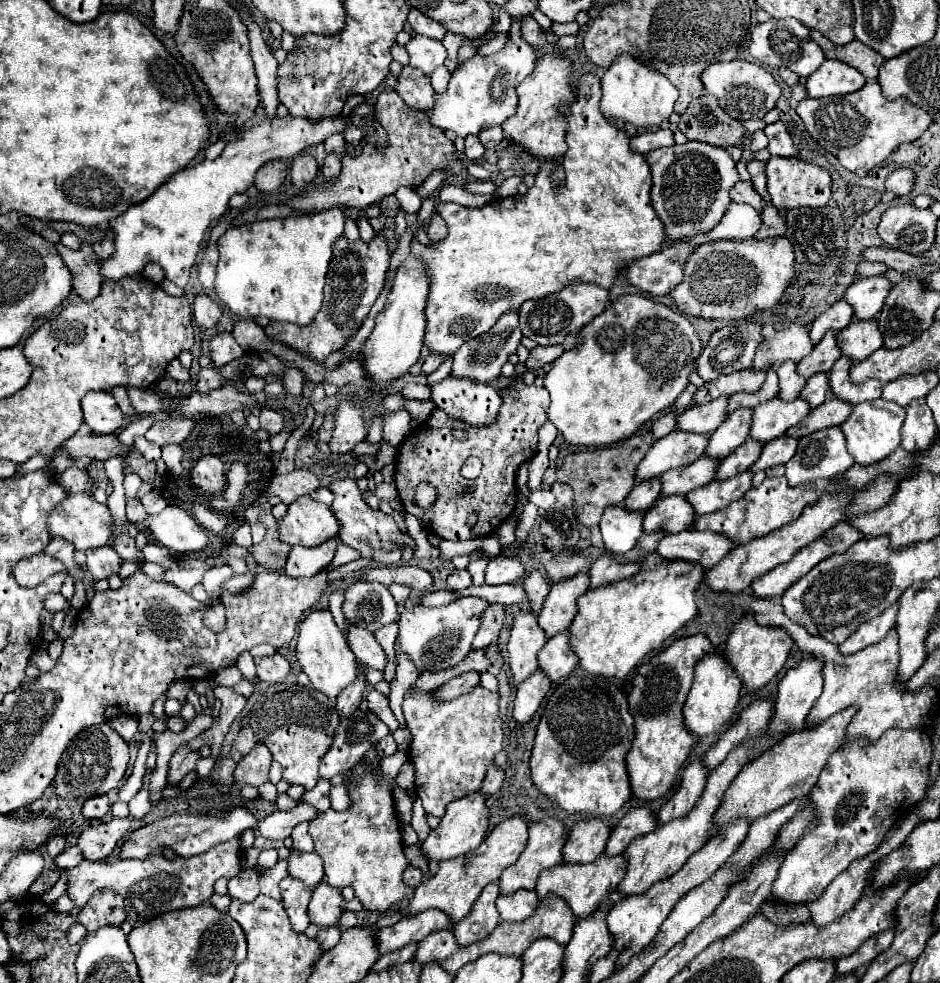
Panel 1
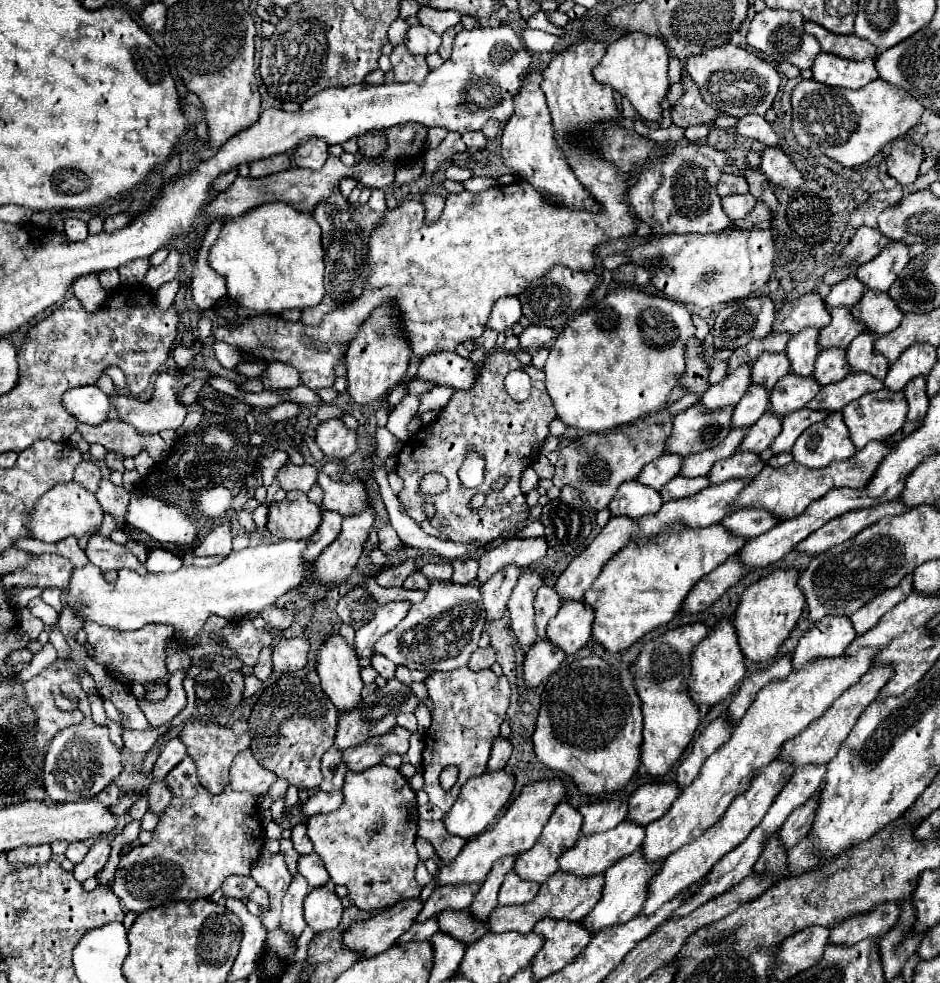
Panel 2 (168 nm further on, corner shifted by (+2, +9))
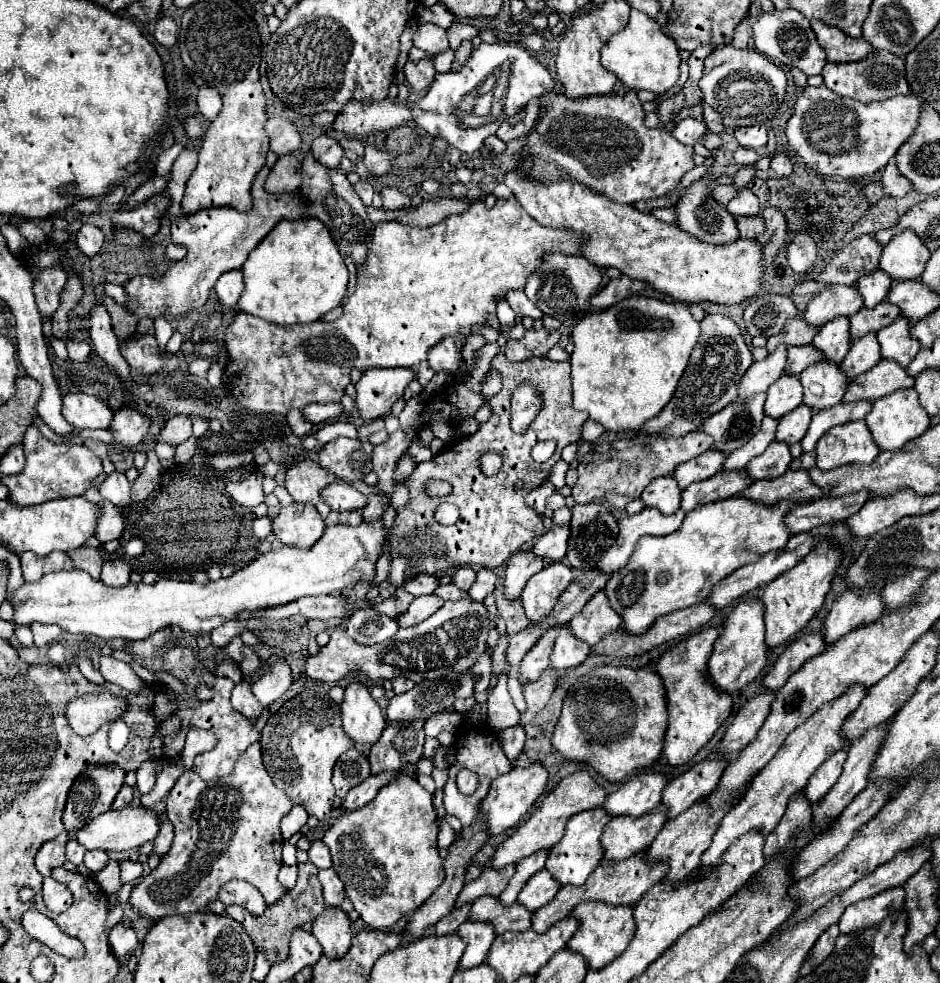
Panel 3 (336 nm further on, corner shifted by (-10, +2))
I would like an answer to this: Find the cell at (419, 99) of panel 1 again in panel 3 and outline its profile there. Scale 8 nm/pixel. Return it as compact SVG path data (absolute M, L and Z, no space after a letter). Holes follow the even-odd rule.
M419 60L419 62L407 62L403 68L407 82L413 90L425 90L431 86L435 78L435 68L431 60Z

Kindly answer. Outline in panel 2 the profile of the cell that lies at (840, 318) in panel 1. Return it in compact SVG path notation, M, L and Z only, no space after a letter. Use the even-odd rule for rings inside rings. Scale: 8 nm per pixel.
M851 275L849 279L837 283L831 287L829 295L825 297L825 305L827 309L835 309L835 307L853 307L861 297L863 297L863 285Z

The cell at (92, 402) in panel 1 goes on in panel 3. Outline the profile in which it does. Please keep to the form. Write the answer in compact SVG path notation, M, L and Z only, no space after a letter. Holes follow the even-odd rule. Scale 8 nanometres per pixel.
M71 392L63 398L63 416L75 428L107 428L111 424L113 412L99 402L99 398L91 398L89 394Z

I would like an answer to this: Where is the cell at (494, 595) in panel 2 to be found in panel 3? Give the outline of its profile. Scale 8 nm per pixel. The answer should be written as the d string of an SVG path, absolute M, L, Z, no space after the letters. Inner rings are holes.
M523 550L511 556L507 570L505 570L505 578L503 578L503 586L505 586L505 594L509 598L519 598L527 580L537 574L539 570L545 568L543 558L539 558L537 554L533 554L531 550Z

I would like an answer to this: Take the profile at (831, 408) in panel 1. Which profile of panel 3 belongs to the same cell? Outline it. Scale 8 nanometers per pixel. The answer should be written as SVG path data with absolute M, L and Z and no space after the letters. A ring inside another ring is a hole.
M881 360L877 366L873 366L869 372L863 372L853 378L847 394L843 396L843 402L851 400L871 400L891 394L891 390L901 390L907 386L913 386L915 378L907 374L903 366L899 366L895 360Z

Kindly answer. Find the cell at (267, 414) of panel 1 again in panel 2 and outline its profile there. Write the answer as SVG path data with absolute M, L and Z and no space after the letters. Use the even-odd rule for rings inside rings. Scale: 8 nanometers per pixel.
M285 401L285 403L279 403L279 405L271 407L271 409L267 411L267 417L269 417L271 421L285 421L285 419L297 417L297 413L299 413L299 407L297 407L295 403Z

